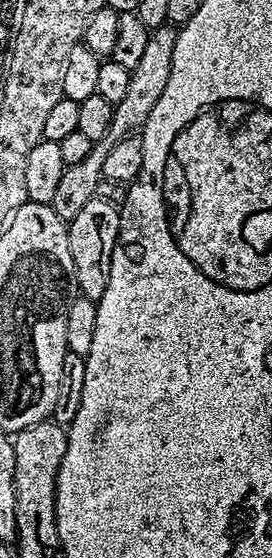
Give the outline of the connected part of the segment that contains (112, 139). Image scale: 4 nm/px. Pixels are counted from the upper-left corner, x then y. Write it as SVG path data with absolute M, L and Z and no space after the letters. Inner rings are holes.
M173 26L158 27L150 33L146 43L145 52L142 54L136 69L130 71L128 77L128 90L123 100L114 104L112 113L112 125L108 125L108 133L100 137L100 141L94 143L94 147L84 157L84 161L78 161L76 165L67 167L60 177L60 186L52 197L50 206L54 208L56 217L69 221L88 205L88 201L96 198L98 186L102 184L102 170L112 145L124 141L130 135L141 132L145 127L148 117L152 117L152 109L156 109L156 101L160 101L160 93L164 93L164 85L168 85L168 77L172 77L172 53L176 49L178 31Z

